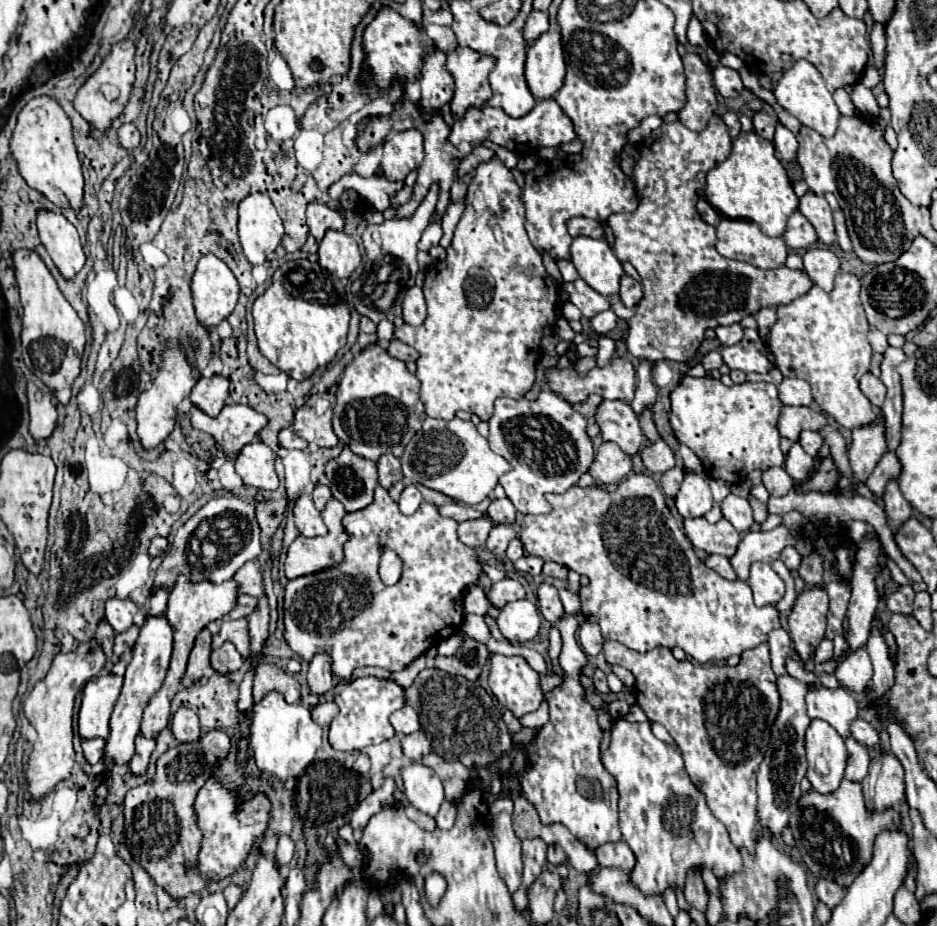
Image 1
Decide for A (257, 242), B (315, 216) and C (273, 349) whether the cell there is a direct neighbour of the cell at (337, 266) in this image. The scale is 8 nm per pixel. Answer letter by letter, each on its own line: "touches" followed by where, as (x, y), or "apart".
A: apart
B: touches (327, 230)
C: touches (331, 273)

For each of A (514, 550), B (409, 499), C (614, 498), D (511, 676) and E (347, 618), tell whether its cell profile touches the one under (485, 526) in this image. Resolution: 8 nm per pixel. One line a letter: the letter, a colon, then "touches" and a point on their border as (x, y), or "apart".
A: apart
B: apart
C: apart
D: apart
E: touches (461, 541)

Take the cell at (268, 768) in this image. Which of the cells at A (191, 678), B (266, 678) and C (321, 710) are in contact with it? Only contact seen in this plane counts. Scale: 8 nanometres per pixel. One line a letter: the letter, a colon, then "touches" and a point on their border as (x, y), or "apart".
A: apart
B: touches (281, 695)
C: touches (315, 721)

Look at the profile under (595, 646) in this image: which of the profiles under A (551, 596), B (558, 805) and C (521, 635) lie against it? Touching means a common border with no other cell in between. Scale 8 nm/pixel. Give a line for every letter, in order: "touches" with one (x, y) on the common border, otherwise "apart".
A: apart
B: touches (577, 638)
C: apart

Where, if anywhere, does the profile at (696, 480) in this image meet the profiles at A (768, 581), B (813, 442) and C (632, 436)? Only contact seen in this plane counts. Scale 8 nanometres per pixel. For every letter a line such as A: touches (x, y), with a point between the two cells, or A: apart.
A: apart
B: apart
C: apart

